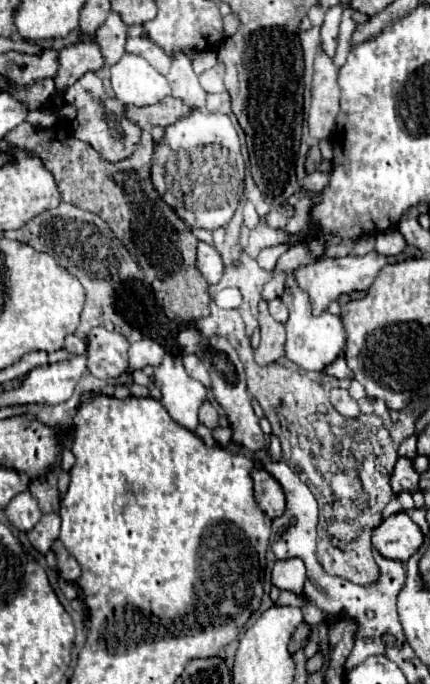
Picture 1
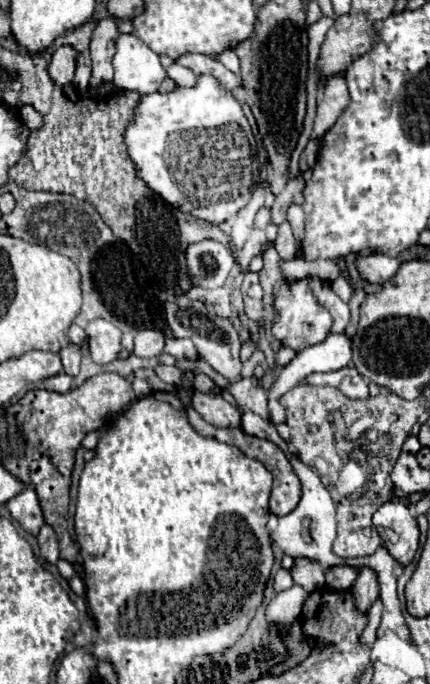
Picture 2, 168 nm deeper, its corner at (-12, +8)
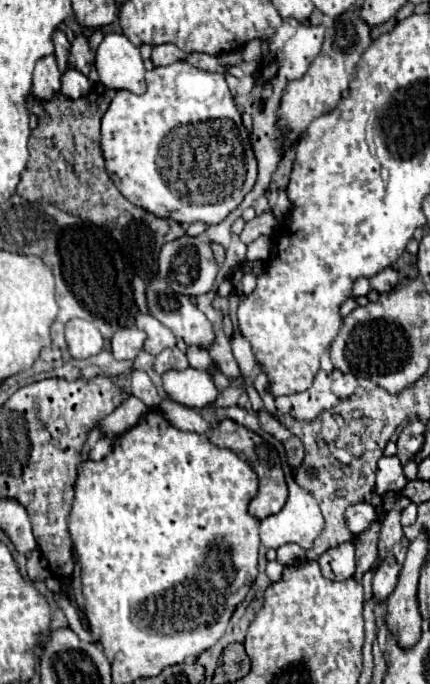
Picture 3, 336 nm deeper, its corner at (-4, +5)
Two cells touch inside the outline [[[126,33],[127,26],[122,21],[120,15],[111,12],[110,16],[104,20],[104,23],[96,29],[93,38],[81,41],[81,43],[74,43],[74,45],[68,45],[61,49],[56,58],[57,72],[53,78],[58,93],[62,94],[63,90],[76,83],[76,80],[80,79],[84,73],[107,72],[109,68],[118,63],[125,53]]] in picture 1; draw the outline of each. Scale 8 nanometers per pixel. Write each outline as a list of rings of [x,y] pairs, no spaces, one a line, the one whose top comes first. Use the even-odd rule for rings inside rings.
[[[113,12],[94,32],[91,41],[96,43],[96,46],[100,48],[100,52],[104,56],[104,72],[107,72],[109,68],[118,63],[119,59],[124,55],[127,41],[126,33],[126,24],[124,24],[120,15]]]
[[[87,39],[61,49],[56,58],[57,72],[54,76],[56,90],[63,90],[76,83],[84,73],[103,71],[104,56],[94,41]]]

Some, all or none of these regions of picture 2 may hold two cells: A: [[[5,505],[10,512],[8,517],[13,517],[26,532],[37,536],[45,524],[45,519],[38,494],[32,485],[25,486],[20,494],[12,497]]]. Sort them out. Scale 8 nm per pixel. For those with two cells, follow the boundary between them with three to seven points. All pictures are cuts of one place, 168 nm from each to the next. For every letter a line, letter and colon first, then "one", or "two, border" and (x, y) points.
A: one

